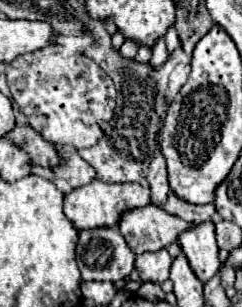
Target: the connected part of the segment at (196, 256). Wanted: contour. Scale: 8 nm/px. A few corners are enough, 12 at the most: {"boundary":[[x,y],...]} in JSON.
{"boundary":[[197,224],[179,236],[191,270],[207,284],[221,270],[215,226]]}

